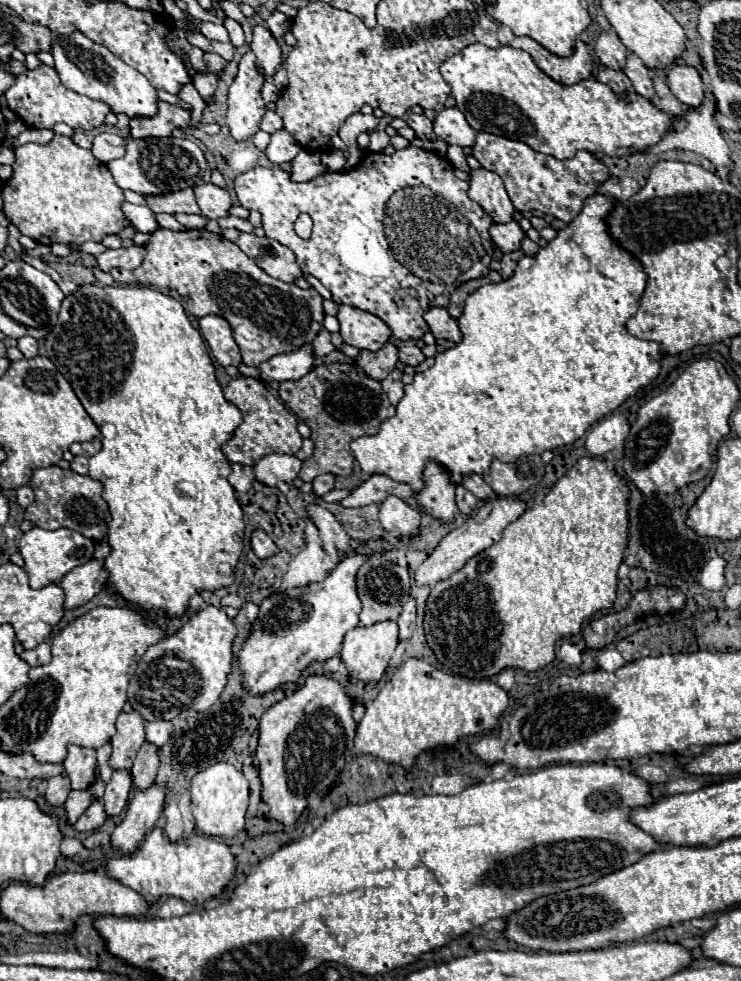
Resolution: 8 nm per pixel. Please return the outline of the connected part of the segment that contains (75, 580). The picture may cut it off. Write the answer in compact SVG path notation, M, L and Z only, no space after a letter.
M90 560L84 566L70 570L58 584L64 590L64 608L80 608L92 596L96 596L108 580L108 572L104 572L100 560Z

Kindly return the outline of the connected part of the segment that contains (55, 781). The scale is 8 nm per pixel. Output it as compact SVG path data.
M54 776L48 780L48 788L44 790L44 798L50 806L62 806L64 800L68 798L68 792L70 792L68 776Z

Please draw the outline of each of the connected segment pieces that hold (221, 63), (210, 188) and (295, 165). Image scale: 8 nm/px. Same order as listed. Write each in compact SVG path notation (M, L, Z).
M206 52L206 54L204 54L204 60L206 60L206 64L208 64L208 70L210 70L210 72L218 72L218 74L222 74L224 66L228 64L224 58L220 58L218 54L212 54L212 52Z
M200 184L194 188L194 192L196 192L196 200L204 216L214 218L214 220L228 216L228 210L232 208L228 190L218 188L214 184Z
M300 150L300 154L292 160L290 180L292 182L306 182L306 180L312 180L318 174L322 174L322 170L324 170L324 166L322 166L320 156L316 152Z

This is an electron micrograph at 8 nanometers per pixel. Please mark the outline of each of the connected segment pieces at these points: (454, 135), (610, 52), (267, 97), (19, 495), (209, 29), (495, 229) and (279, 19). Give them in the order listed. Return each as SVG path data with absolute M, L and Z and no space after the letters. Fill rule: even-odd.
M444 108L442 112L438 112L434 120L434 132L446 144L456 144L462 148L474 146L476 138L476 132L470 128L470 124L458 108Z
M604 32L596 38L596 56L600 58L600 62L606 68L612 70L622 70L626 64L626 56L628 50L624 48L624 44L620 44L620 38L616 36L616 32Z
M266 80L262 86L262 98L264 102L276 102L280 98L280 90L274 86L272 80Z
M20 486L20 488L16 490L16 502L18 502L22 508L28 508L28 506L32 504L32 500L34 500L34 492L32 492L30 486Z
M202 22L202 34L214 40L230 40L228 30L220 24L212 24L212 22Z
M512 220L508 224L492 224L490 236L492 236L494 244L502 250L502 254L510 254L510 252L520 248L520 242L526 234L520 228L520 224Z
M274 10L274 12L270 14L270 18L266 20L266 28L272 32L272 36L274 36L276 40L280 40L280 38L290 30L290 18L284 16L282 12Z

